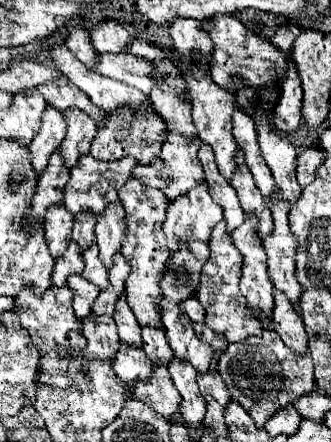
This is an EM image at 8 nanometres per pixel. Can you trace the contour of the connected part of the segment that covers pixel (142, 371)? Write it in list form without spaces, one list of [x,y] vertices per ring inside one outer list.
[[[121,342],[121,348],[113,362],[113,370],[125,388],[125,400],[131,400],[135,384],[151,378],[153,364],[149,362],[149,358],[145,358],[143,350],[133,350]]]

